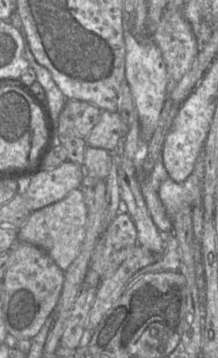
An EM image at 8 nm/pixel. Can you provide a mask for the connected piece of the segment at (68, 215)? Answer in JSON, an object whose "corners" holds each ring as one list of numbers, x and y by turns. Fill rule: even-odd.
{"corners":[[77,188,59,202,31,212,25,224,18,229,18,240,38,246,66,271,80,253,87,221,85,197,81,188]]}

